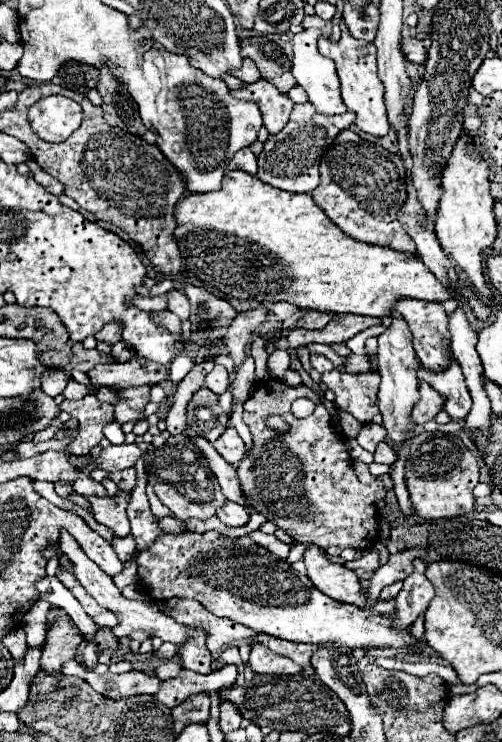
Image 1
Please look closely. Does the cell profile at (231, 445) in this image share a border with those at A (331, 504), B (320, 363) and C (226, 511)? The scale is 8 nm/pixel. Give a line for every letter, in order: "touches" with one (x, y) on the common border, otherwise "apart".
A: touches (241, 459)
B: apart
C: apart

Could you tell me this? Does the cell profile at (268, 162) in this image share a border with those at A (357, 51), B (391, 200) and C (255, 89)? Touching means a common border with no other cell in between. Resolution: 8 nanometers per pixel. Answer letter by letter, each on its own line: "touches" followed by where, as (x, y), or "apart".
A: touches (353, 113)
B: touches (322, 155)
C: touches (285, 124)

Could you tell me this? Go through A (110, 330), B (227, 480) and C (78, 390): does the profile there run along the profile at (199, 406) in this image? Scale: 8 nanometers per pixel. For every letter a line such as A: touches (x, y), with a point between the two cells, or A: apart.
A: apart
B: touches (202, 437)
C: apart

